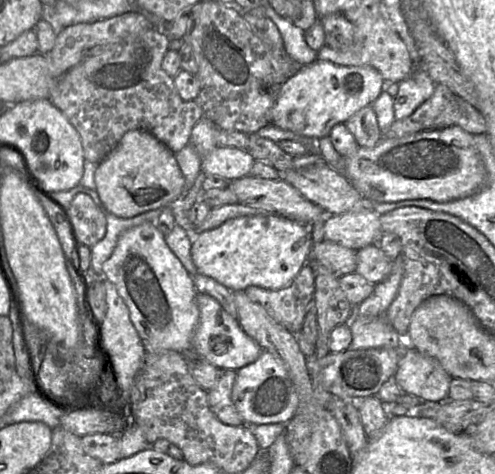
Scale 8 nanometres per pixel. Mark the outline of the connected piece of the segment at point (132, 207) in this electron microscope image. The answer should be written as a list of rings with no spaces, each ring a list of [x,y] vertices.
[[[127,131],[115,148],[98,164],[96,192],[105,209],[119,218],[131,218],[170,205],[185,191],[185,178],[175,154],[151,133]]]

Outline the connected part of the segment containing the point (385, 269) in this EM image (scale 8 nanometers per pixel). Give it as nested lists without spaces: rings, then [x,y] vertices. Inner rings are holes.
[[[369,245],[356,251],[355,273],[373,284],[386,279],[391,272],[392,260],[377,245]]]

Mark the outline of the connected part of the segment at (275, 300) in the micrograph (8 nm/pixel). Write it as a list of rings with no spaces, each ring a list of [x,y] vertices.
[[[305,264],[292,282],[278,290],[249,286],[244,290],[247,297],[262,306],[268,315],[289,332],[297,334],[315,290],[314,265]]]

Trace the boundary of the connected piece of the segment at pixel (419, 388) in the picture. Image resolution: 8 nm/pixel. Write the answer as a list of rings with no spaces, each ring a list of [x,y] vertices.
[[[410,346],[401,356],[393,376],[401,391],[427,402],[448,400],[452,377],[440,363]]]

